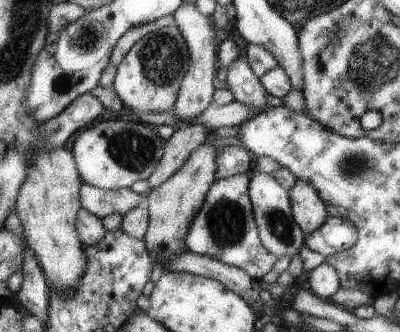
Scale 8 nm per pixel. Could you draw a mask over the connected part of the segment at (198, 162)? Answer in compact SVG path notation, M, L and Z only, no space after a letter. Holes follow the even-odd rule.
M208 139L204 146L200 146L192 154L192 158L184 164L184 168L178 174L175 174L162 186L153 189L148 195L151 219L145 241L150 249L150 254L158 264L159 274L168 272L168 270L163 271L163 267L168 266L172 260L178 260L182 254L190 252L190 229L201 215L202 208L205 207L209 198L209 192L219 179L217 175L219 152L220 148ZM162 265L163 267L161 267Z

